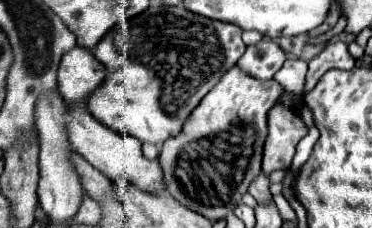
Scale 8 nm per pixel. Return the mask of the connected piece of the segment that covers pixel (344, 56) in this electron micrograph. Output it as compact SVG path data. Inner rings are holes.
M342 41L326 45L318 55L312 57L310 69L306 75L306 91L312 91L318 85L318 79L330 69L352 69L354 57L348 51L348 45Z

